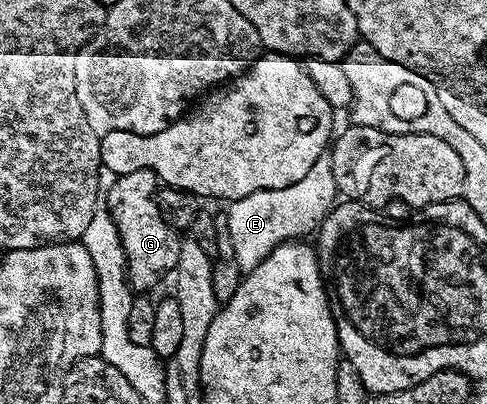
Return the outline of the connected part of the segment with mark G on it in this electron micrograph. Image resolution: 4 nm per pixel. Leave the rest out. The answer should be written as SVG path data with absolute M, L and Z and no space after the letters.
M137 171L118 177L105 191L105 207L117 225L127 258L127 282L132 292L147 293L163 274L174 272L178 263L180 236L155 204L157 178L152 171Z

